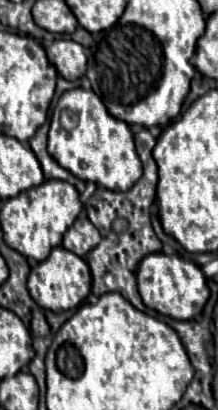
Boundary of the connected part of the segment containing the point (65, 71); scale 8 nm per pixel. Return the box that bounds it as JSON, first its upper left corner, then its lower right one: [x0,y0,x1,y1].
[47,38,87,80]

